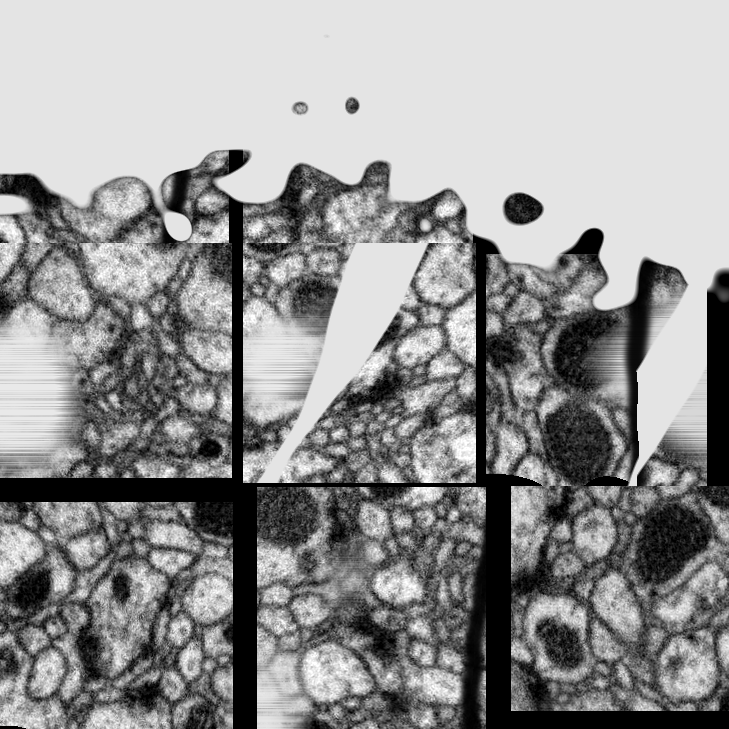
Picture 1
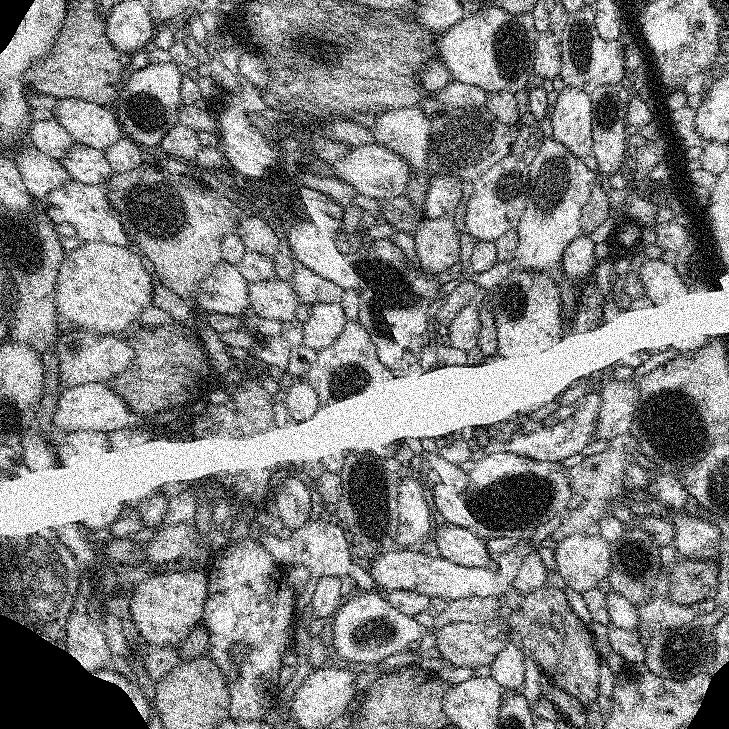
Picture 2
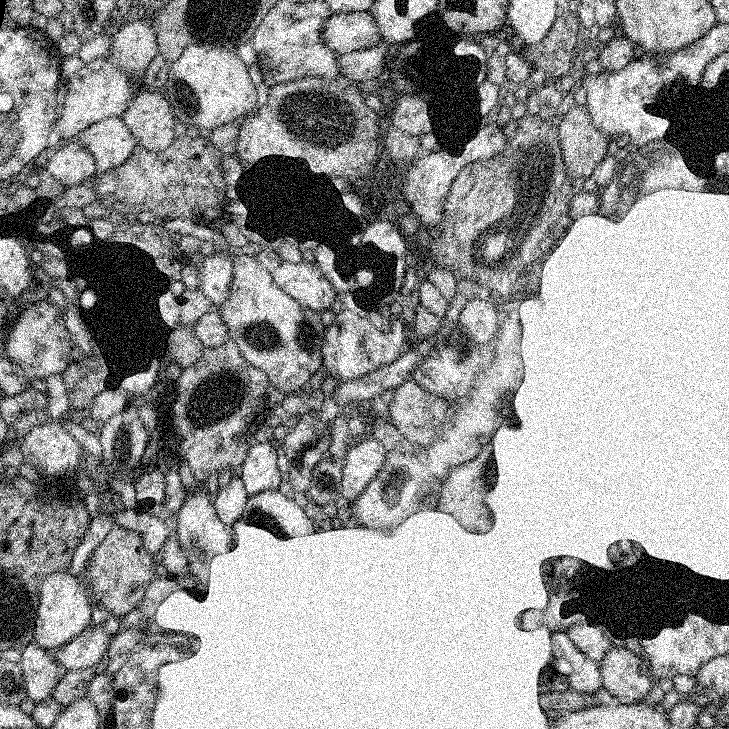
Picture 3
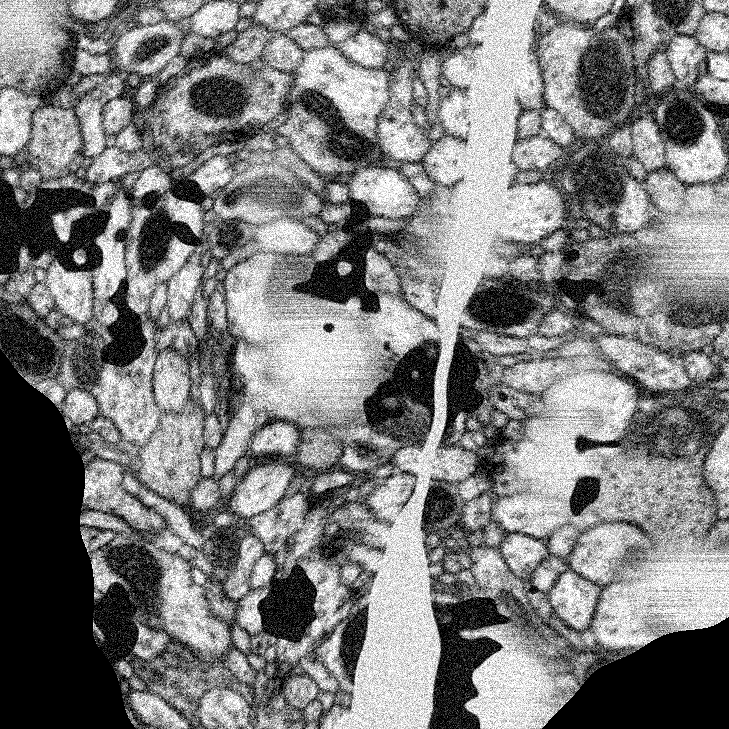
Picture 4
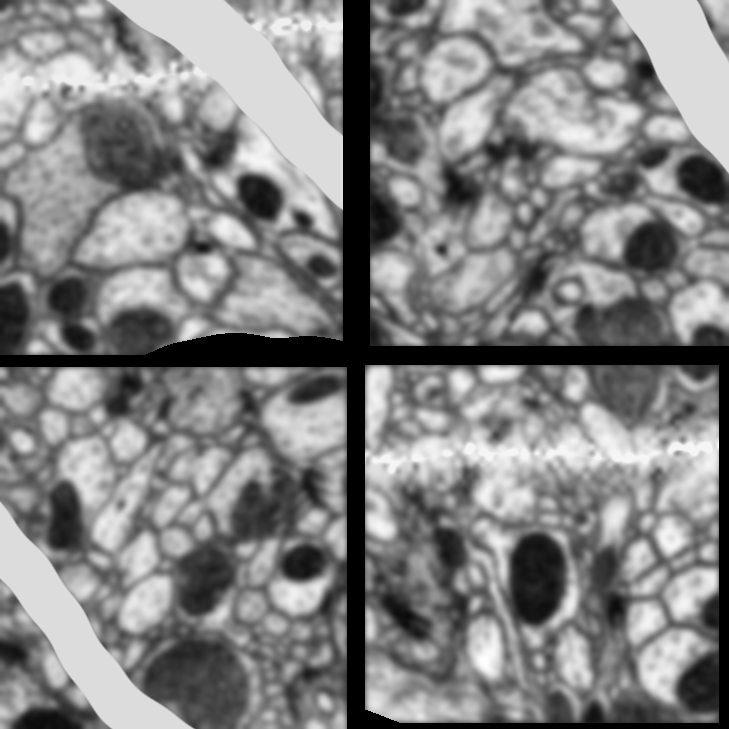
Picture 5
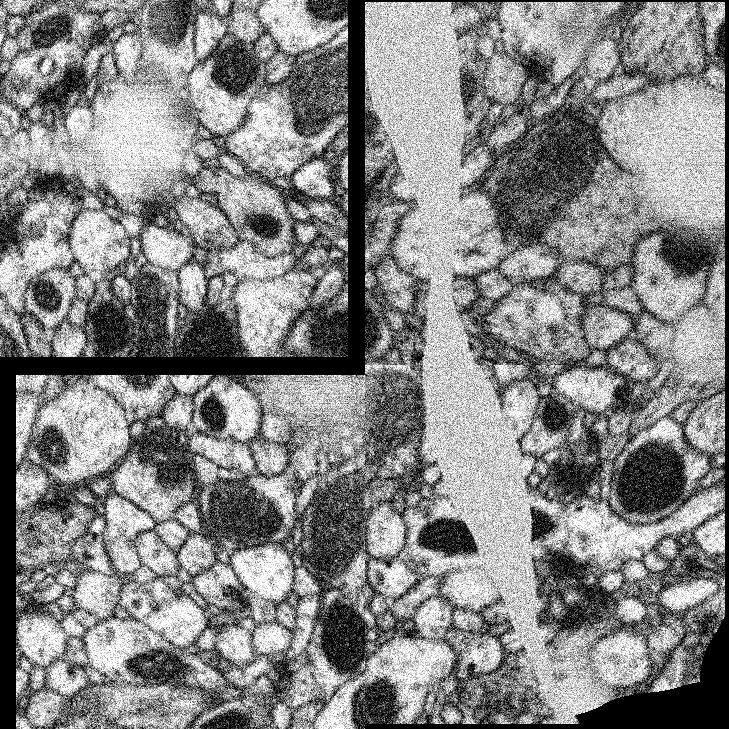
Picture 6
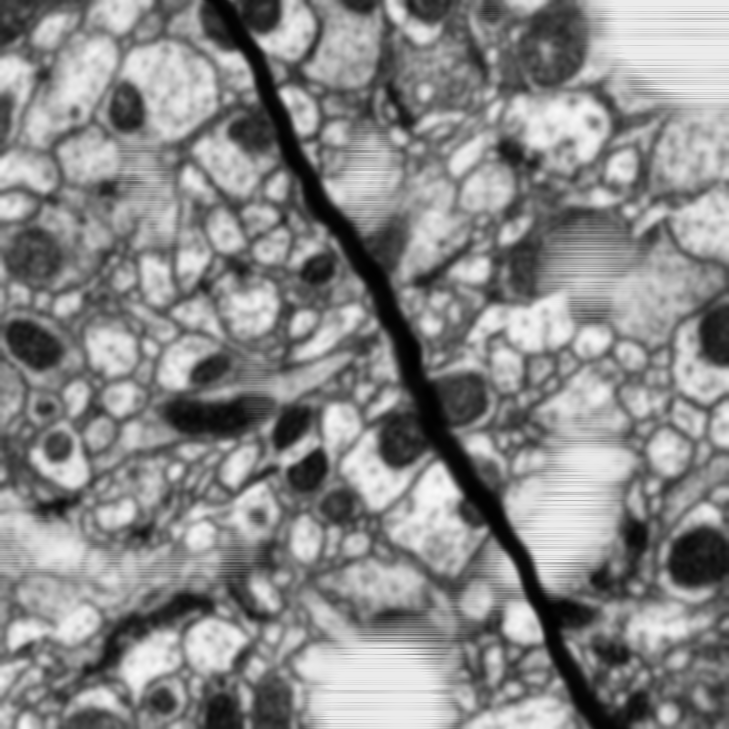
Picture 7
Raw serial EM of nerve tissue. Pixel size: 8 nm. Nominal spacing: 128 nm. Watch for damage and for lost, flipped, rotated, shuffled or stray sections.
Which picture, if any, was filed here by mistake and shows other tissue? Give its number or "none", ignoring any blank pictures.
none

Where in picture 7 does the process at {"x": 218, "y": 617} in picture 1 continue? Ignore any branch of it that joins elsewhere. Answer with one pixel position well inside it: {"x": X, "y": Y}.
{"x": 213, "y": 647}

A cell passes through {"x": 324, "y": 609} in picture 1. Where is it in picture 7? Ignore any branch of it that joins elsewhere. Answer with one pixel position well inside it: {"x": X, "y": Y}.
{"x": 272, "y": 250}

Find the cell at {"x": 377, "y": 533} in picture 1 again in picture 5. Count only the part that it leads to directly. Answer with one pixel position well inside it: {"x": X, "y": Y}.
{"x": 260, "y": 565}

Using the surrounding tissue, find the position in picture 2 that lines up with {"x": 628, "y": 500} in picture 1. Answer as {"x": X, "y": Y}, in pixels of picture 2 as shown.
{"x": 322, "y": 494}

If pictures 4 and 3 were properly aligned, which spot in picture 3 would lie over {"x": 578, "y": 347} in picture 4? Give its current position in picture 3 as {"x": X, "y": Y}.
{"x": 511, "y": 307}

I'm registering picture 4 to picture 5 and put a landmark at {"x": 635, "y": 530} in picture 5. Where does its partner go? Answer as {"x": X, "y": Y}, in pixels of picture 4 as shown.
{"x": 499, "y": 532}

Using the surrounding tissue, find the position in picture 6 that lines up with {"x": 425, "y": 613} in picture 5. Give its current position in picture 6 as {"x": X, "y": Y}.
{"x": 701, "y": 599}

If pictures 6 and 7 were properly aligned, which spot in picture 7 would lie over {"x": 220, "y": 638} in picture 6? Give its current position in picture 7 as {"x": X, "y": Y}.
{"x": 292, "y": 329}

